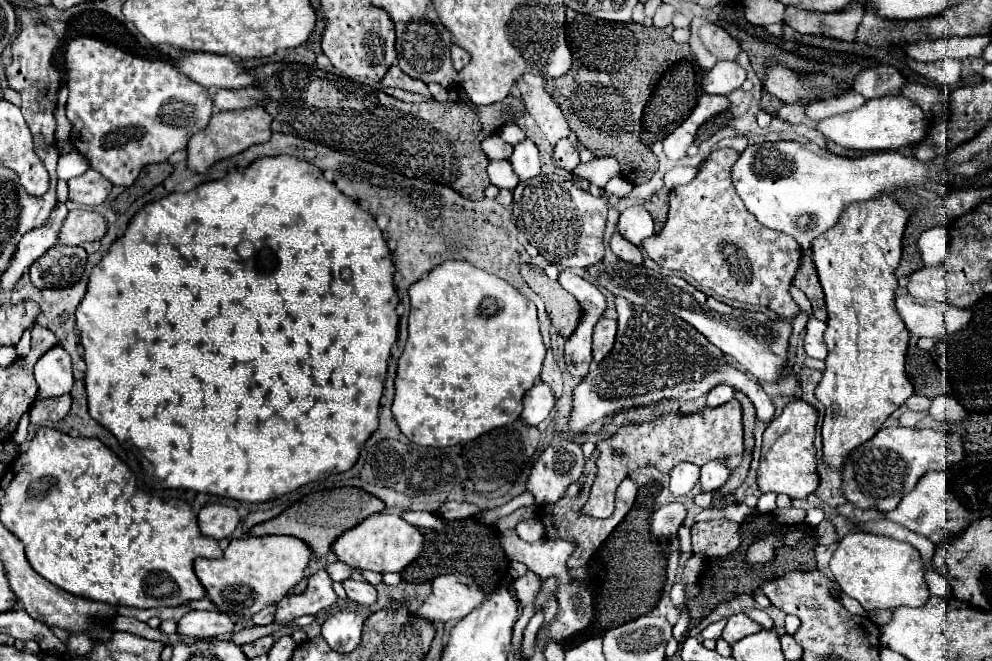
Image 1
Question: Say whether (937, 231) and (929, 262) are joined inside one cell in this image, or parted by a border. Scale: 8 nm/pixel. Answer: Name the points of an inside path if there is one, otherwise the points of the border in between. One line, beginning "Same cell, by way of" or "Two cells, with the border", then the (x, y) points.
Same cell, by way of (936, 247)

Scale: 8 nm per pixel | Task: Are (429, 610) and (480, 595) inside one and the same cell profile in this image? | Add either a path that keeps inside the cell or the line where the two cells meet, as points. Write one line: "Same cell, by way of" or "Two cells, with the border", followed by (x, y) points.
Same cell, by way of (454, 599)

